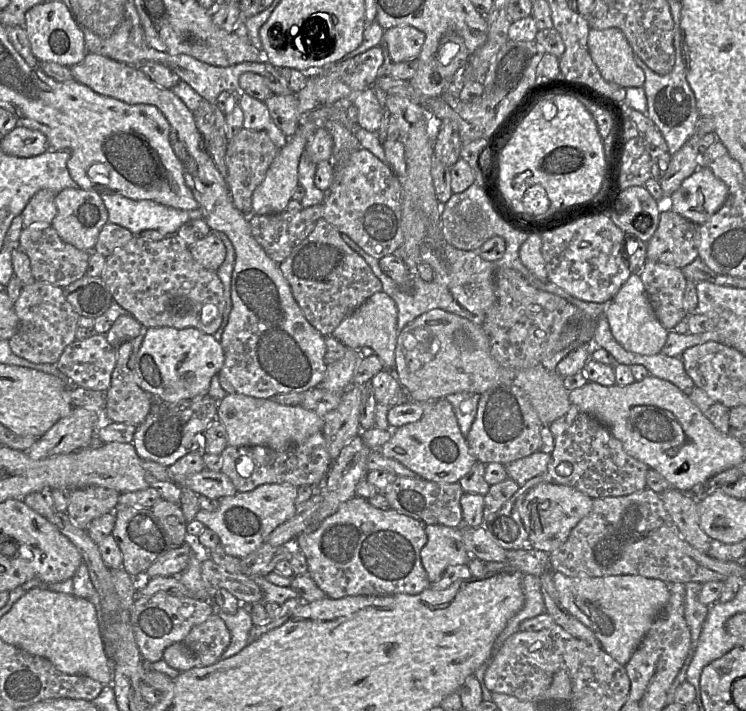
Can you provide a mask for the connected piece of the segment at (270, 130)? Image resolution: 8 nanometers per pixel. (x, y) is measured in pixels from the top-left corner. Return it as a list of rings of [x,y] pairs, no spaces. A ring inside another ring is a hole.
[[[243,91],[237,95],[237,101],[243,112],[243,128],[252,131],[265,132],[279,149],[287,144],[289,138],[274,123],[268,107],[263,101],[250,96]]]

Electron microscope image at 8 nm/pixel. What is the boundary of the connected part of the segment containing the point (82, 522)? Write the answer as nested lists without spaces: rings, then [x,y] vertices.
[[[88,486],[69,493],[67,513],[78,527],[87,531],[96,518],[115,510],[121,493],[102,486]]]

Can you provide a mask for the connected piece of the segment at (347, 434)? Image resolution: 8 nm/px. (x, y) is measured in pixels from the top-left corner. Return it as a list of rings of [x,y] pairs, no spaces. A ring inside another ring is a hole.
[[[351,385],[344,393],[340,404],[324,416],[323,434],[332,461],[355,436],[361,433],[360,403],[363,386]]]

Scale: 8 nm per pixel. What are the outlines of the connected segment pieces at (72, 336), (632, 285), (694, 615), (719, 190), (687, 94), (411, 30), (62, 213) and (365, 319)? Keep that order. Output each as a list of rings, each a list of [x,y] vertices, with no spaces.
[[[38,281],[25,285],[14,303],[14,309],[19,326],[16,334],[8,341],[12,352],[35,364],[56,365],[64,349],[76,340],[80,317],[67,301],[63,288]]]
[[[631,273],[611,300],[606,316],[612,335],[626,350],[641,355],[655,355],[661,352],[669,330],[657,318],[639,274]]]
[[[687,582],[685,588],[684,617],[690,630],[691,643],[686,661],[669,689],[672,694],[675,694],[677,688],[686,680],[687,670],[695,655],[702,626],[710,609],[709,606],[704,605],[699,600],[702,583]]]
[[[698,167],[670,196],[670,210],[697,224],[708,221],[725,203],[727,185],[706,167]]]
[[[675,25],[674,46],[677,52],[675,63],[672,71],[666,75],[659,75],[652,71],[640,57],[633,52],[634,61],[643,70],[645,75],[643,88],[647,98],[646,115],[663,135],[671,155],[675,154],[696,132],[696,126],[700,119],[695,95],[686,79],[685,65],[681,49],[680,26]]]
[[[402,25],[384,31],[381,46],[388,63],[399,63],[420,55],[425,34],[415,27]]]
[[[66,188],[55,197],[57,214],[52,221],[52,227],[59,237],[75,248],[92,252],[99,232],[108,222],[108,211],[96,191],[83,190],[81,188]]]
[[[377,292],[369,297],[359,308],[344,318],[333,331],[332,336],[347,348],[362,349],[369,347],[377,355],[385,370],[395,375],[395,348],[397,345],[396,323],[398,310],[395,301],[385,292]]]

